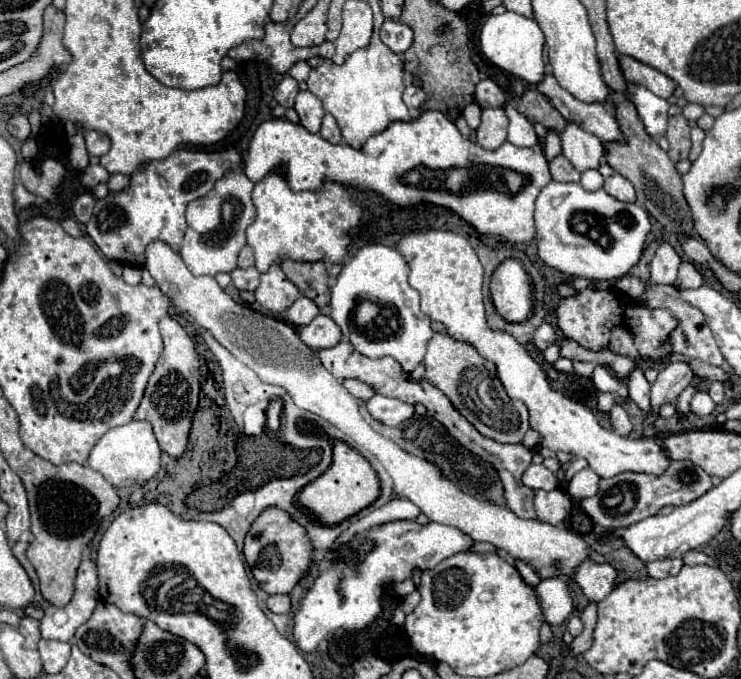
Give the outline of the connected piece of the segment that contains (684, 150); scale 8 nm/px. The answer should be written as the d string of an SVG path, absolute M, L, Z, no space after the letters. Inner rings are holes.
M683 115L677 117L669 117L669 125L667 125L667 133L665 133L667 141L669 141L669 157L671 161L679 161L679 159L687 159L689 149L691 149L691 141L689 141L689 123Z

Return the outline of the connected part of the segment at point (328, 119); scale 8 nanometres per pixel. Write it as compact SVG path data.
M325 113L319 135L321 135L323 139L327 139L329 143L341 143L341 141L343 141L341 131L339 131L339 125L337 125L337 121L333 119L333 115L331 115L331 113Z

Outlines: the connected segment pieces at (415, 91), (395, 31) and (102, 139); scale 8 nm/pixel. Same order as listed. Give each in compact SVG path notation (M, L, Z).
M411 85L411 87L407 87L405 93L403 93L403 101L405 101L405 105L407 105L409 109L419 109L421 103L425 101L425 91L423 91L421 87Z
M385 19L381 27L381 41L393 51L393 53L403 53L411 47L413 43L413 31L409 25L403 25L399 19Z
M85 131L85 141L87 141L87 151L89 155L105 155L111 149L111 141L105 133L99 131Z

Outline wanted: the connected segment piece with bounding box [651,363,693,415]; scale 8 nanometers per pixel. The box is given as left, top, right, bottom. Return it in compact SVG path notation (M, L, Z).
M671 363L667 369L663 369L651 389L653 415L659 413L659 407L663 403L675 401L679 393L689 385L691 377L693 377L693 369L689 367L689 363Z

